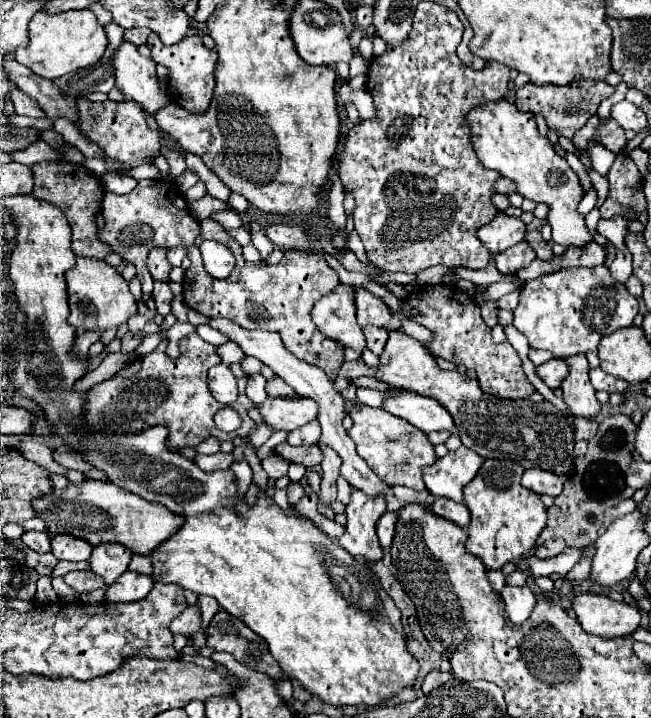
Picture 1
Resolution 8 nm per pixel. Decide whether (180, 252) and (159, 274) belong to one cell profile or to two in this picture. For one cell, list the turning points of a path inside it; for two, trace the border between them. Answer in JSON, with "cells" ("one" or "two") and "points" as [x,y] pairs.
{"cells":"two","points":[[169,249],[167,253],[167,259],[168,261],[170,261],[170,264],[173,266],[173,268]]}

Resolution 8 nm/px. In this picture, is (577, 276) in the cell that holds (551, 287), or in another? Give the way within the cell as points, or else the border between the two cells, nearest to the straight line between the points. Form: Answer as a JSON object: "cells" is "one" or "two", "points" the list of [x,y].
{"cells":"one","points":[[563,275]]}

